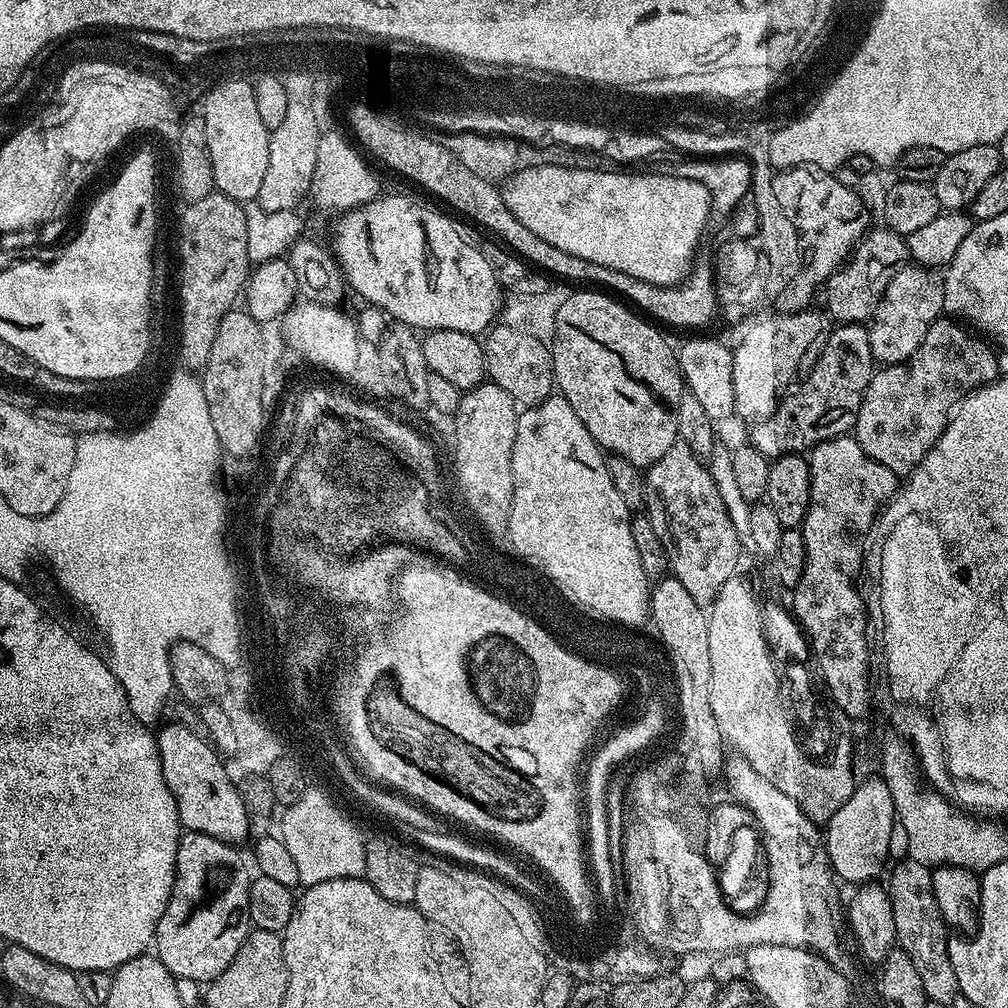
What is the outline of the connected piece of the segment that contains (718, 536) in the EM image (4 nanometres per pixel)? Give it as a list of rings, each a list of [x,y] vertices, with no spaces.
[[[681,442],[666,450],[666,454],[662,454],[662,458],[658,458],[658,462],[651,464],[644,472],[644,508],[649,522],[658,534],[658,542],[662,542],[666,550],[671,575],[682,582],[683,589],[690,594],[690,598],[694,598],[694,602],[710,606],[715,602],[718,590],[726,586],[731,576],[737,575],[742,537],[736,532],[727,514],[705,461],[696,457]]]

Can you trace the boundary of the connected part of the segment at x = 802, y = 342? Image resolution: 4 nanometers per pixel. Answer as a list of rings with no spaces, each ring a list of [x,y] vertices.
[[[807,308],[803,312],[771,314],[772,316],[762,318],[747,328],[738,346],[735,345],[732,356],[731,382],[734,384],[734,414],[737,417],[752,424],[768,420],[776,412],[780,397],[788,390],[786,388],[797,375],[798,378],[803,373],[802,368],[810,368],[816,363],[828,340],[830,326],[829,323],[826,324],[827,319],[822,314],[821,317],[812,311],[813,309]]]

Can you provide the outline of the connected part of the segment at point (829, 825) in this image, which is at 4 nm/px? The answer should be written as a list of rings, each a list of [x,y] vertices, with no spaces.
[[[876,776],[860,783],[851,795],[832,812],[824,826],[822,840],[833,873],[839,879],[853,884],[867,883],[875,879],[890,844],[890,836],[896,826],[893,796],[881,777]]]

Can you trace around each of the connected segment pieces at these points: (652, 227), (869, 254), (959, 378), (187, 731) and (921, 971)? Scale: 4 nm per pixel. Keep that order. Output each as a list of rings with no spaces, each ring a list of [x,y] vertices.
[[[537,163],[531,168],[524,168],[517,172],[503,185],[502,193],[506,206],[530,230],[531,234],[536,234],[542,238],[542,242],[548,242],[550,246],[556,246],[558,250],[564,250],[566,254],[573,255],[574,258],[585,259],[588,263],[604,266],[610,270],[618,270],[622,274],[630,274],[630,278],[642,278],[642,282],[654,284],[657,288],[670,288],[677,284],[683,284],[689,279],[692,272],[692,263],[698,256],[701,243],[696,236],[699,235],[701,224],[704,223],[704,215],[708,207],[708,198],[704,189],[694,186],[694,190],[672,190],[672,180],[668,174],[659,176],[656,172],[595,172],[592,168],[563,168],[563,163],[541,164]]]
[[[883,226],[875,228],[852,249],[852,255],[836,269],[836,273],[826,285],[829,312],[827,315],[840,324],[864,324],[876,311],[882,294],[886,294],[890,278],[894,278],[896,271],[909,259],[905,237]]]
[[[951,318],[935,320],[930,330],[926,330],[922,346],[918,346],[916,353],[906,363],[890,364],[873,371],[872,381],[866,386],[866,394],[854,413],[856,441],[862,450],[866,450],[866,454],[870,454],[870,458],[874,458],[874,462],[882,462],[882,466],[889,468],[898,478],[907,477],[944,433],[956,405],[969,392],[975,392],[983,384],[991,384],[997,376],[997,353],[979,335]]]
[[[173,722],[155,733],[162,774],[176,803],[178,818],[187,831],[206,834],[215,840],[231,841],[232,823],[245,819],[243,800],[227,777],[223,762],[199,731]]]
[[[911,858],[903,859],[893,866],[892,873],[888,876],[888,884],[886,883],[888,901],[894,914],[895,943],[899,951],[906,953],[910,962],[914,962],[918,970],[918,978],[922,978],[925,997],[929,1001],[937,1000],[940,1006],[944,1006],[958,992],[954,966],[950,966],[948,949],[950,932],[938,910],[938,902],[934,898],[929,865],[920,864]]]

